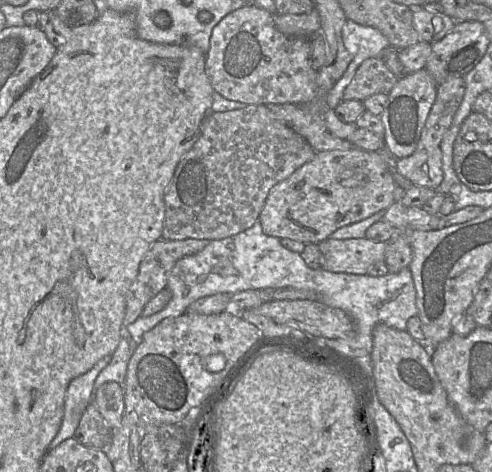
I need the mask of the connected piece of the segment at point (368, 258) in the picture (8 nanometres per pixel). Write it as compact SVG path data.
M328 238L318 244L325 257L323 269L334 273L364 275L379 261L385 261L386 243L367 238Z

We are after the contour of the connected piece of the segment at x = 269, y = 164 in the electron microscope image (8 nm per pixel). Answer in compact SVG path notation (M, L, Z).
M267 105L213 112L201 135L179 161L165 194L165 240L221 240L251 228L258 220L270 189L311 161L316 151L305 138L279 120Z

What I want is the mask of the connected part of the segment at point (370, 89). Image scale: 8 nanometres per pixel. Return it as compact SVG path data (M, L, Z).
M381 57L364 60L343 92L343 100L364 101L374 94L388 94L397 78Z

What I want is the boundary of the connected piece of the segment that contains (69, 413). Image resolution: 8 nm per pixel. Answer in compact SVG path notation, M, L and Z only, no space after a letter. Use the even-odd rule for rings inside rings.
M104 357L89 371L71 380L65 393L62 423L59 432L51 441L49 449L55 448L66 439L73 438L84 411L92 402L94 382L109 361L110 357Z

